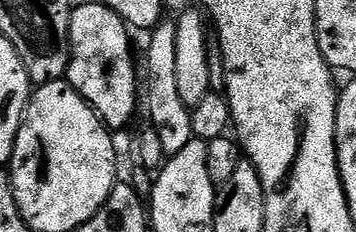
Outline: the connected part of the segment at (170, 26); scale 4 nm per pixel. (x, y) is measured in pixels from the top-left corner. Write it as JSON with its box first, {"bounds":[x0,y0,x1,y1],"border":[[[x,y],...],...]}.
{"bounds":[143,20,193,156],"border":[[[162,20],[153,27],[148,35],[149,47],[145,50],[145,66],[143,62],[143,110],[149,113],[148,125],[159,132],[159,141],[163,144],[163,152],[172,156],[183,152],[193,139],[191,128],[191,108],[183,104],[179,97],[177,78],[175,76],[175,28],[176,21]]]}

